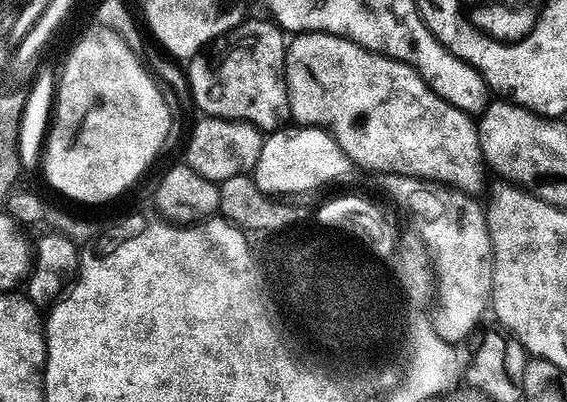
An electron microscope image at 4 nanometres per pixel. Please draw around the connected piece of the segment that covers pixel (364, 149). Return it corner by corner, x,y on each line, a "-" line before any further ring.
300,33
291,36
286,46
286,86
291,118
299,126
329,131
357,166
375,169
381,175
452,183
453,188
471,195
477,194
482,180
483,185
487,180
488,166
478,142
478,126
471,114
458,110
436,91
430,90
424,78
402,61
368,51
347,37

